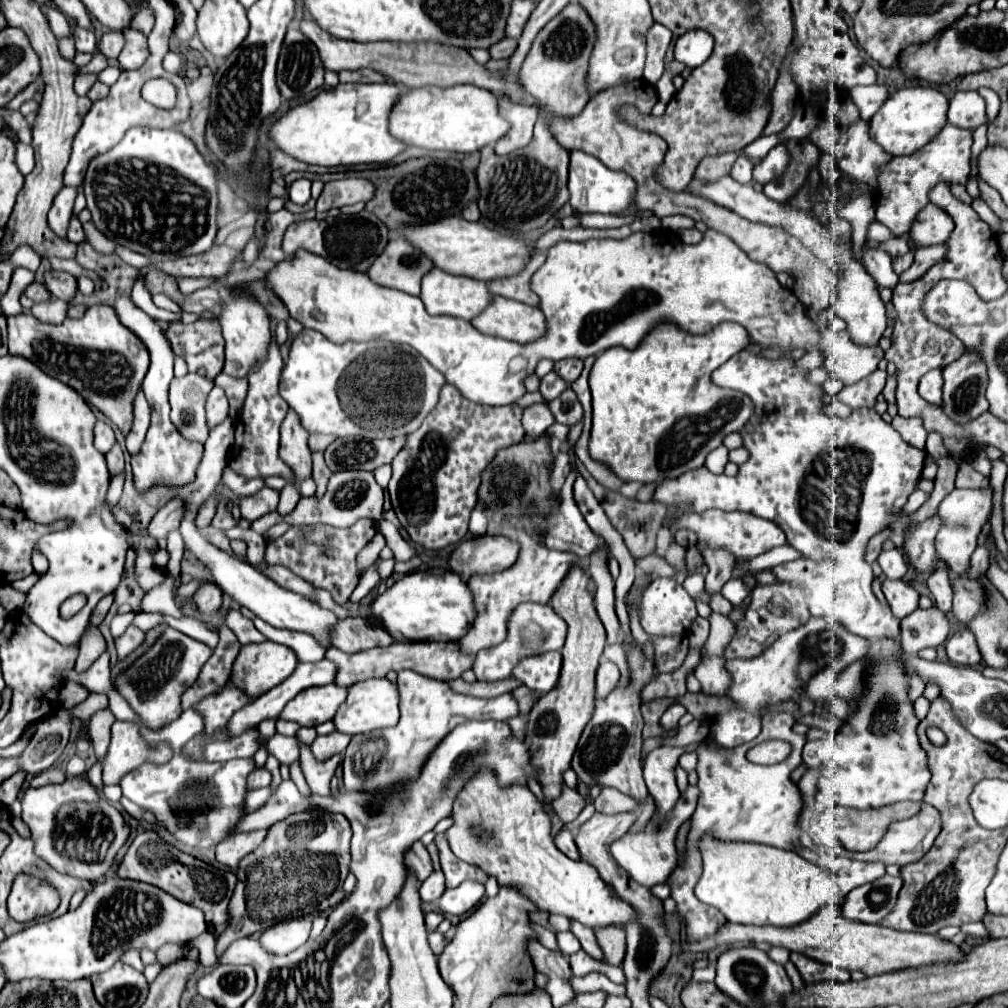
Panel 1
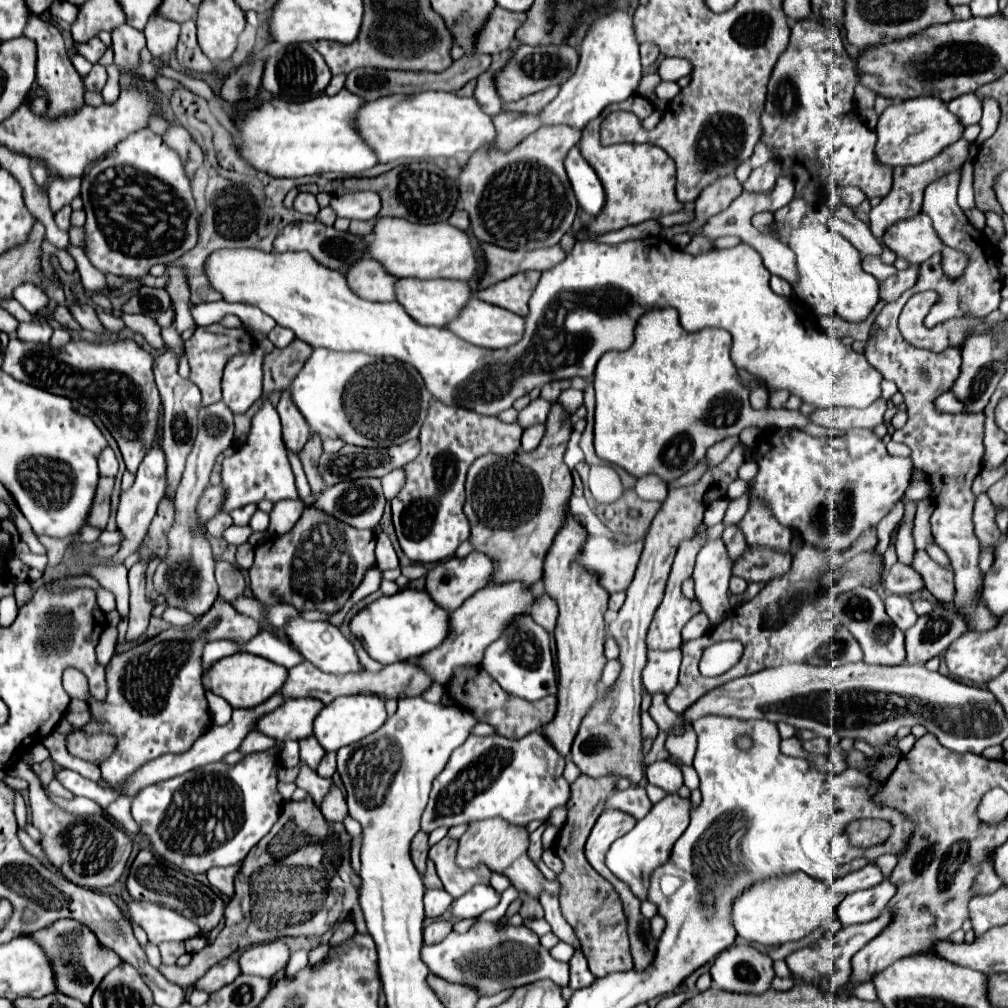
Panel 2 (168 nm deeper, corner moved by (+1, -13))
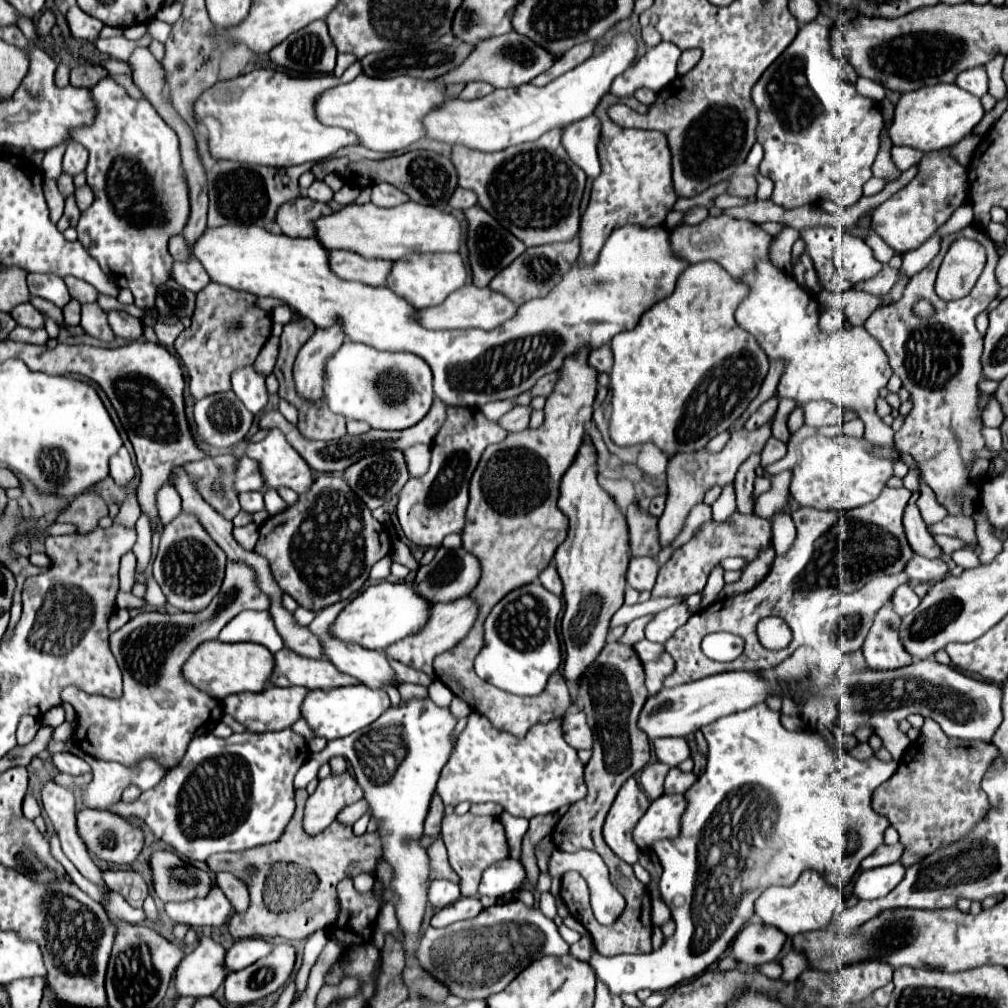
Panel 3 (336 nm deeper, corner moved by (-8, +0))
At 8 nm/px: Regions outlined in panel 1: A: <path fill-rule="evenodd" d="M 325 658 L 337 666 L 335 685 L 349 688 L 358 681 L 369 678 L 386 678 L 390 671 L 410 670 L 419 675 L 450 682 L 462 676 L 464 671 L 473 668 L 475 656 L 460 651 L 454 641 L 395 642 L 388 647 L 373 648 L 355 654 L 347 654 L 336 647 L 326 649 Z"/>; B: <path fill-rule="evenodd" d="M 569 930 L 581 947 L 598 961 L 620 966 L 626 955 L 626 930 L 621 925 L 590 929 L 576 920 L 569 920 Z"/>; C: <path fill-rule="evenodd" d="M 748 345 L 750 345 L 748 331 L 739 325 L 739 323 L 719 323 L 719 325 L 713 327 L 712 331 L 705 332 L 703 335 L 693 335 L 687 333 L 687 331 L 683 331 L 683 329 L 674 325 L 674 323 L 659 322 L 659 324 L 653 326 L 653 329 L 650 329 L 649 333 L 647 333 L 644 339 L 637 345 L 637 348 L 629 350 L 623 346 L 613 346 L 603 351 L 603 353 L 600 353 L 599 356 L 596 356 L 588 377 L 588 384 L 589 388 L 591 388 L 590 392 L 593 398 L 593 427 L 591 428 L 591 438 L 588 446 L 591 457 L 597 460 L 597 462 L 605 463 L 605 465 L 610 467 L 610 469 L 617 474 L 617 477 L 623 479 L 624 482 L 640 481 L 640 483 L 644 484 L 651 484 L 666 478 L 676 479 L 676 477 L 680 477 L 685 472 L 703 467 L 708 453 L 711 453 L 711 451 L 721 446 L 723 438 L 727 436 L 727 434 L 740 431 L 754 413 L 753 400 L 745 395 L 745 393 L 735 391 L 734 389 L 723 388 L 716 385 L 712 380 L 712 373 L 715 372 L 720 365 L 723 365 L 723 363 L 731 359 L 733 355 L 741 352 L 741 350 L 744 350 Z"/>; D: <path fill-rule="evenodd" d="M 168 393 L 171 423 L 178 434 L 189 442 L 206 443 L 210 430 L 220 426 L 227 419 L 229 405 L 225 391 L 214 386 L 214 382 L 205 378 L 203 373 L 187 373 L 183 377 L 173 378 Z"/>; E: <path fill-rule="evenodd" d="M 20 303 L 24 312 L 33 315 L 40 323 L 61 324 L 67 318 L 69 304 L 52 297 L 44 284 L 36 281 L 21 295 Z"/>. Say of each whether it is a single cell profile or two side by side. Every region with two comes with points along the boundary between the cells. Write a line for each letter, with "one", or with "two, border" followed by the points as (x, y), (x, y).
A: one
B: two, border (594, 930), (593, 934), (600, 948), (603, 961)
C: one
D: two, border (213, 385), (205, 401), (205, 421), (209, 430)
E: two, border (52, 298), (36, 302), (27, 311)

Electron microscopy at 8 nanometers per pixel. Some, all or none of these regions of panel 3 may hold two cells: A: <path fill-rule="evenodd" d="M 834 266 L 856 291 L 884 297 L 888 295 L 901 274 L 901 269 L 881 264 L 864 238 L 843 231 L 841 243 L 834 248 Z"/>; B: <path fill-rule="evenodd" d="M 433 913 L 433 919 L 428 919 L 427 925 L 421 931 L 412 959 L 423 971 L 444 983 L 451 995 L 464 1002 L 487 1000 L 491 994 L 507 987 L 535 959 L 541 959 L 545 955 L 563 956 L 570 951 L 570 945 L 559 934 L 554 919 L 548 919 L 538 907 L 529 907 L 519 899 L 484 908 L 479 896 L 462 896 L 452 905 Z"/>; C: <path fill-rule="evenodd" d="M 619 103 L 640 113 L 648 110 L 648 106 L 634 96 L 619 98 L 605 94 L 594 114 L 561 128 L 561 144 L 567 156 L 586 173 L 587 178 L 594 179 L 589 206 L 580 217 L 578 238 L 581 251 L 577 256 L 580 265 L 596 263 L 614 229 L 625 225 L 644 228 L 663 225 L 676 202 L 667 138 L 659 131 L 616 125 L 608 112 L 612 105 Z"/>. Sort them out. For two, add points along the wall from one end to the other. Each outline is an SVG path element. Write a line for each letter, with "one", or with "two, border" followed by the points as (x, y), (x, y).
A: two, border (884, 264), (873, 276), (852, 286)
B: two, border (484, 908), (475, 916), (457, 920), (445, 926), (436, 927), (428, 923)
C: two, border (594, 114), (600, 121), (601, 133), (597, 146), (600, 172), (593, 178)

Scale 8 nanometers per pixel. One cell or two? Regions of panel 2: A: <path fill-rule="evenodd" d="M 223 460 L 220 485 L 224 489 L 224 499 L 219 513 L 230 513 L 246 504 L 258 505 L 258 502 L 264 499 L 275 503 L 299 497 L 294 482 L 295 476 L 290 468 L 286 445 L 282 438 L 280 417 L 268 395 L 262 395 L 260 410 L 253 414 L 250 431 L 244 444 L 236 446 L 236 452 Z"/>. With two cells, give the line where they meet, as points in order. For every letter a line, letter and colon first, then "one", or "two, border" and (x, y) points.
A: one

